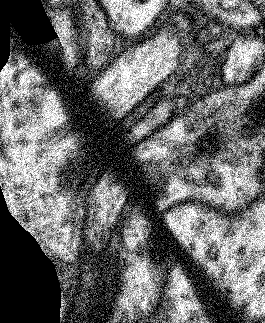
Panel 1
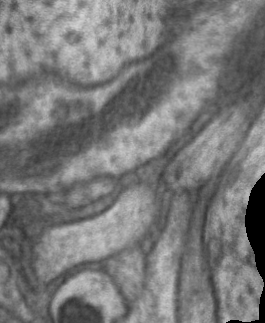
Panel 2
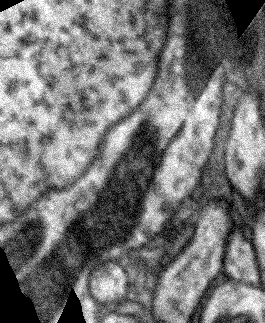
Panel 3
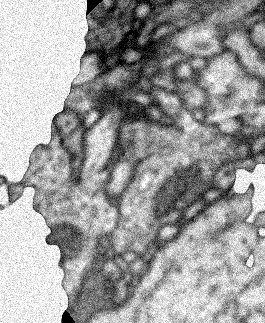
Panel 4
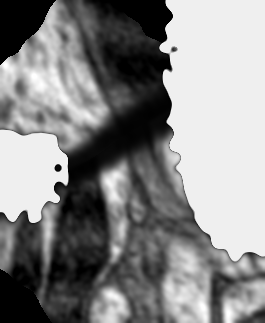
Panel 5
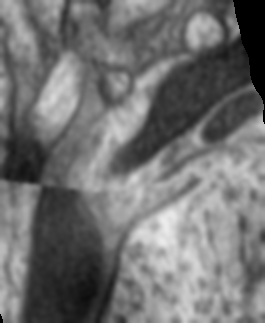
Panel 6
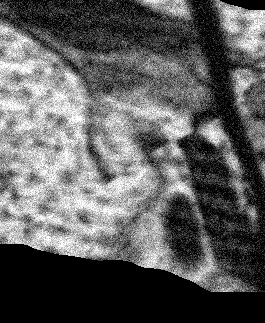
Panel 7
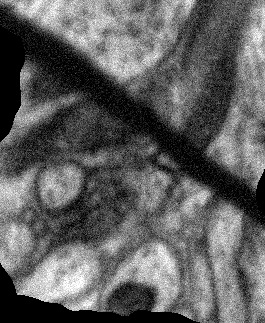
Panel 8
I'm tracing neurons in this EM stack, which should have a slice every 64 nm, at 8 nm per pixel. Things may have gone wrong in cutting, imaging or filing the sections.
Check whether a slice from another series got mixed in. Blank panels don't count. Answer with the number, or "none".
4

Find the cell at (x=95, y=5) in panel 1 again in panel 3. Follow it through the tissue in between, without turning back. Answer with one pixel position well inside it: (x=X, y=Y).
(x=241, y=264)

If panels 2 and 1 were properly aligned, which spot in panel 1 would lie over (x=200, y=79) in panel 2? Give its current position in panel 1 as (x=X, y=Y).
(x=134, y=243)

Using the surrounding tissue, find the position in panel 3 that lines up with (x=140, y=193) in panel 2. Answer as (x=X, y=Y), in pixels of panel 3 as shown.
(x=216, y=198)

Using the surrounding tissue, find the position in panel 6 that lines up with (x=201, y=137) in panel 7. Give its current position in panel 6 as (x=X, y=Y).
(x=145, y=125)

